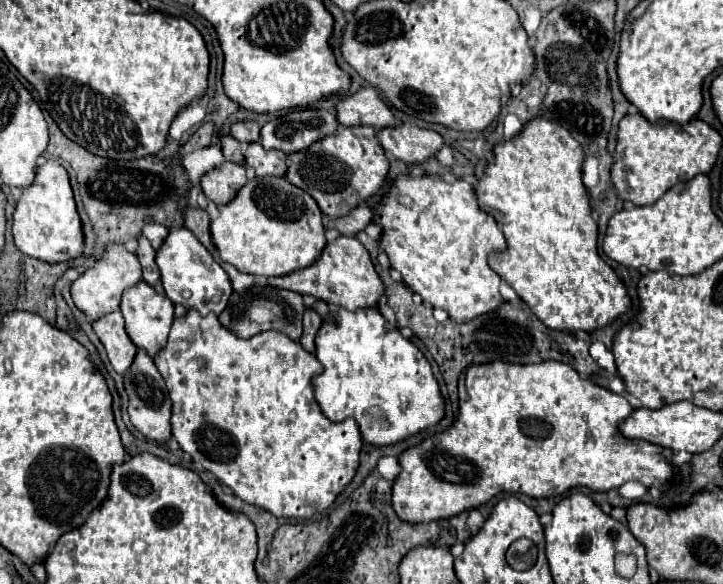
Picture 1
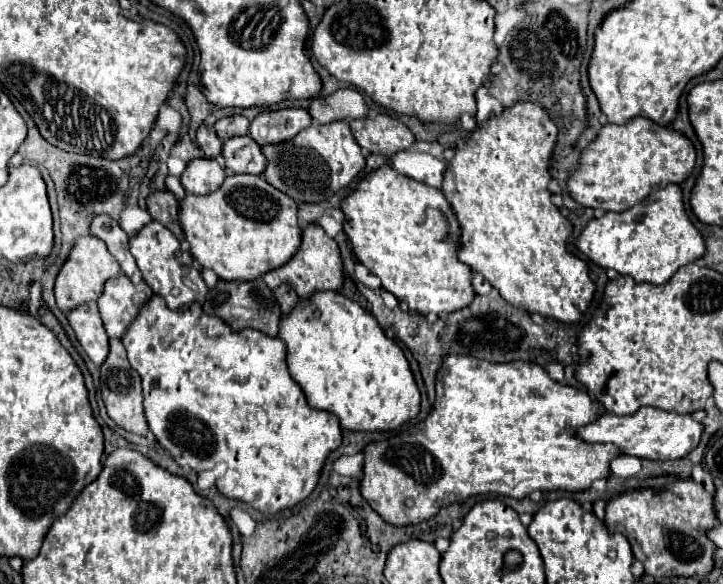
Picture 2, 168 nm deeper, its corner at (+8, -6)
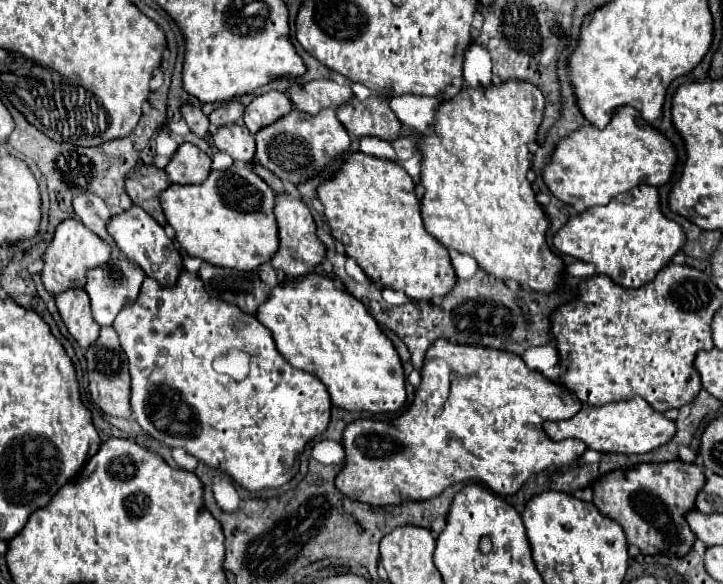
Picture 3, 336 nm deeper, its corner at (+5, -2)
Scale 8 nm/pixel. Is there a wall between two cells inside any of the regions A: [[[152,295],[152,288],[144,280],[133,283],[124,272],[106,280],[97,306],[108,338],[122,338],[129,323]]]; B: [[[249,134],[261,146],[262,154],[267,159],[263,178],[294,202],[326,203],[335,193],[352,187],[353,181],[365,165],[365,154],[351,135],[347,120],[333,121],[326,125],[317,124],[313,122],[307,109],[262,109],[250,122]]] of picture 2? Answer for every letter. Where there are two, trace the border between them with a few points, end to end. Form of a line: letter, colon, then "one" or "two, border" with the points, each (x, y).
A: one
B: two, border (313, 123), (284, 141), (271, 142), (261, 146)

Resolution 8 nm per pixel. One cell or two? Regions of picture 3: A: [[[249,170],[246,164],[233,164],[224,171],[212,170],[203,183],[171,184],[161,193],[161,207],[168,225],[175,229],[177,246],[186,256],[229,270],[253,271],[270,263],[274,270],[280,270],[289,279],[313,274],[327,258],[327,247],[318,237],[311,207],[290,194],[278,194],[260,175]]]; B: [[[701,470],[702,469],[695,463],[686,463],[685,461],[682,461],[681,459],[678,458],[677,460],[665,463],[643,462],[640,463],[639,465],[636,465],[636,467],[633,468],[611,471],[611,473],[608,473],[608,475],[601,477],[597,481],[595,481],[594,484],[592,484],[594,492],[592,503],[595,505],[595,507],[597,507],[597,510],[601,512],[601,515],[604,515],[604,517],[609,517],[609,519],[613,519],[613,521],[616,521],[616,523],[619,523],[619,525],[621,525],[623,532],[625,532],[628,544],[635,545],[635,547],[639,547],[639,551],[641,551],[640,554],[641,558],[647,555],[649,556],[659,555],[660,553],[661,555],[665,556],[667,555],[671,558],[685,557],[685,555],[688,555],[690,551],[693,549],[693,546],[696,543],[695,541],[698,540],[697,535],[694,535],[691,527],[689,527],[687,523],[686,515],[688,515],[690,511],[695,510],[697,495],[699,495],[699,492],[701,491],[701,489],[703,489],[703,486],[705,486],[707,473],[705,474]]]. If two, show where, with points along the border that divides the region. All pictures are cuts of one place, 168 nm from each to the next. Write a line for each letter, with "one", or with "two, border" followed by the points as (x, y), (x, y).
A: two, border (278, 194), (275, 198), (275, 217), (279, 230), (279, 245), (270, 262)
B: one

